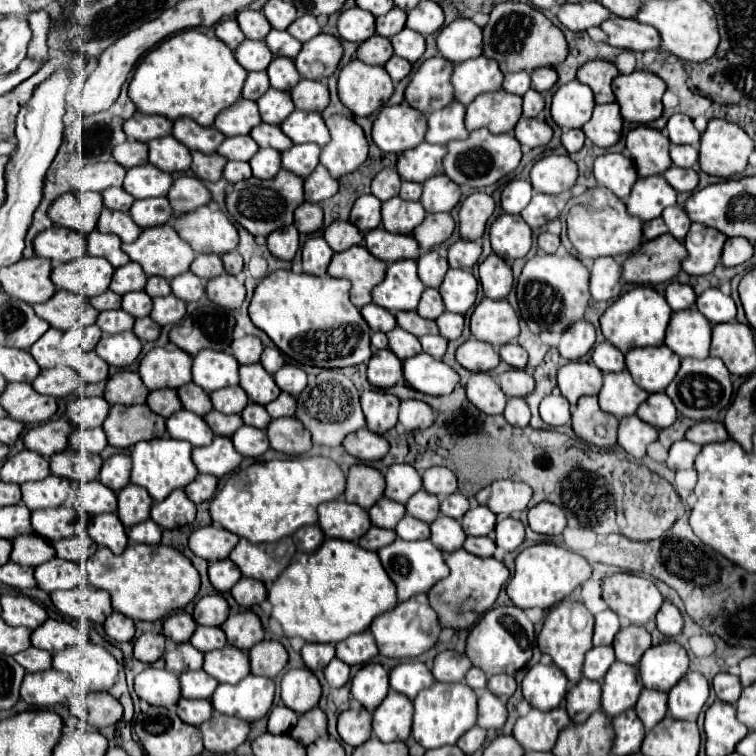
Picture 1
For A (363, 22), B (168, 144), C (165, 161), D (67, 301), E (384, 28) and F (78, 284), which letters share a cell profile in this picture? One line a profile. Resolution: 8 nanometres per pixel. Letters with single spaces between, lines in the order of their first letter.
A
B C
D
E
F

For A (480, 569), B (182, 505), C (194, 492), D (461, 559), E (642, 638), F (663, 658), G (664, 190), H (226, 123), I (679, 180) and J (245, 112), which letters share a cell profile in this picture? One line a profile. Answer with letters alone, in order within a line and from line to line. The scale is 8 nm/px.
A D
B
C
E
F
G
H J
I

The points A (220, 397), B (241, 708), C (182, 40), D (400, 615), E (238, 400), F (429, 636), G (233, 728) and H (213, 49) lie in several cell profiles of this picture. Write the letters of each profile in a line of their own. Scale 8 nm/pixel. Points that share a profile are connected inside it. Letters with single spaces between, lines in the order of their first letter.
A E
B
C H
D F
G

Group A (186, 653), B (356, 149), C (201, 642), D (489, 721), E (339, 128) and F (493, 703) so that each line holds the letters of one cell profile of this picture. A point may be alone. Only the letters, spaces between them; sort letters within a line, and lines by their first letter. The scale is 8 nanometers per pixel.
A
B E
C
D F

